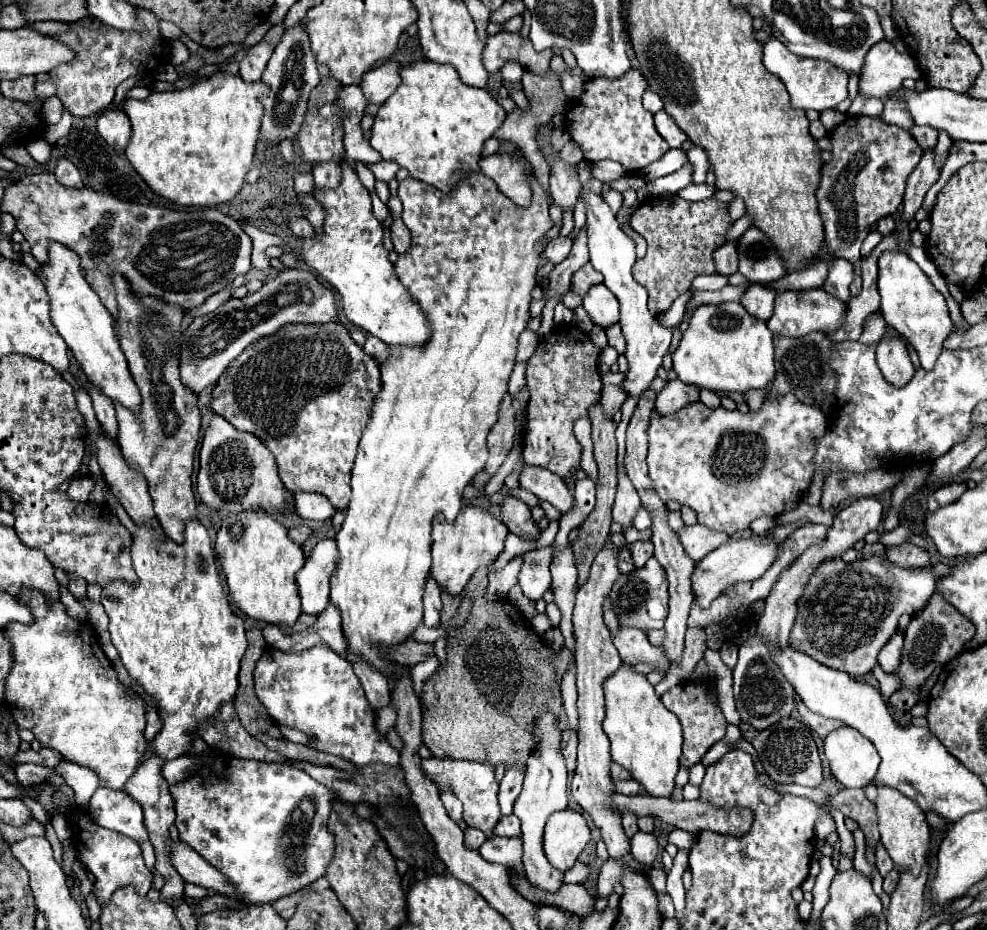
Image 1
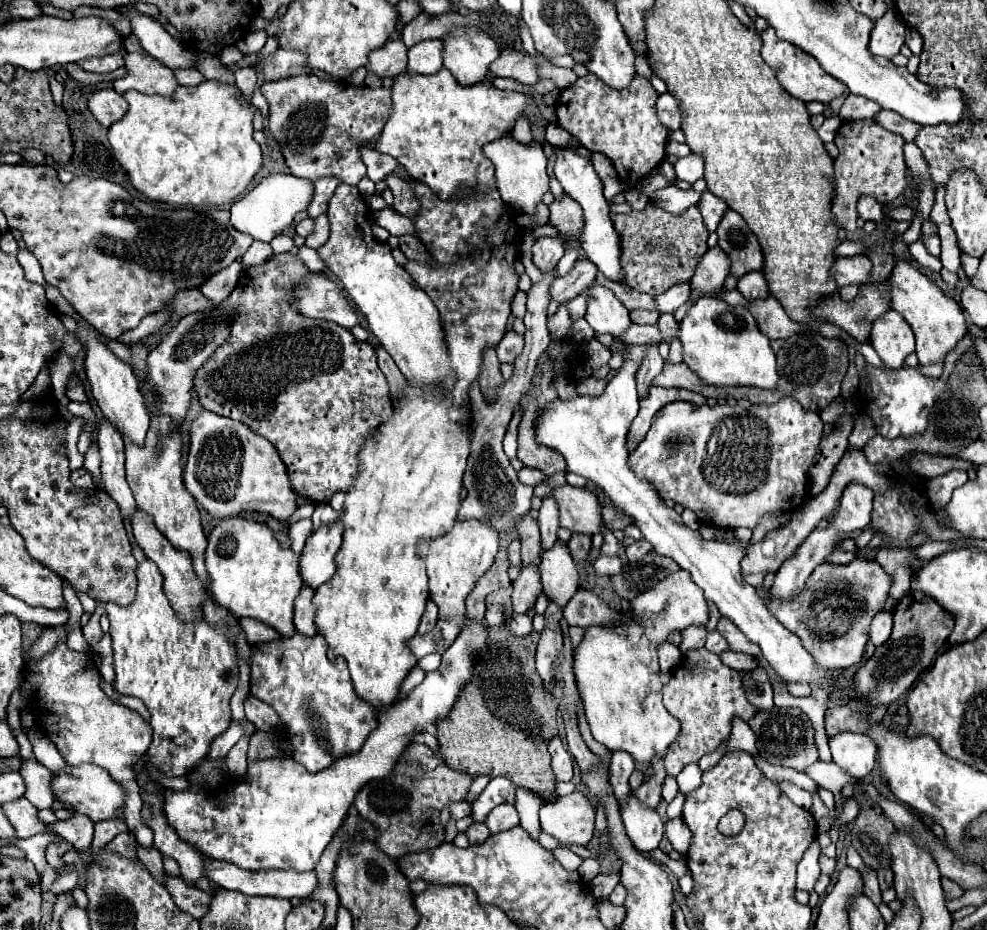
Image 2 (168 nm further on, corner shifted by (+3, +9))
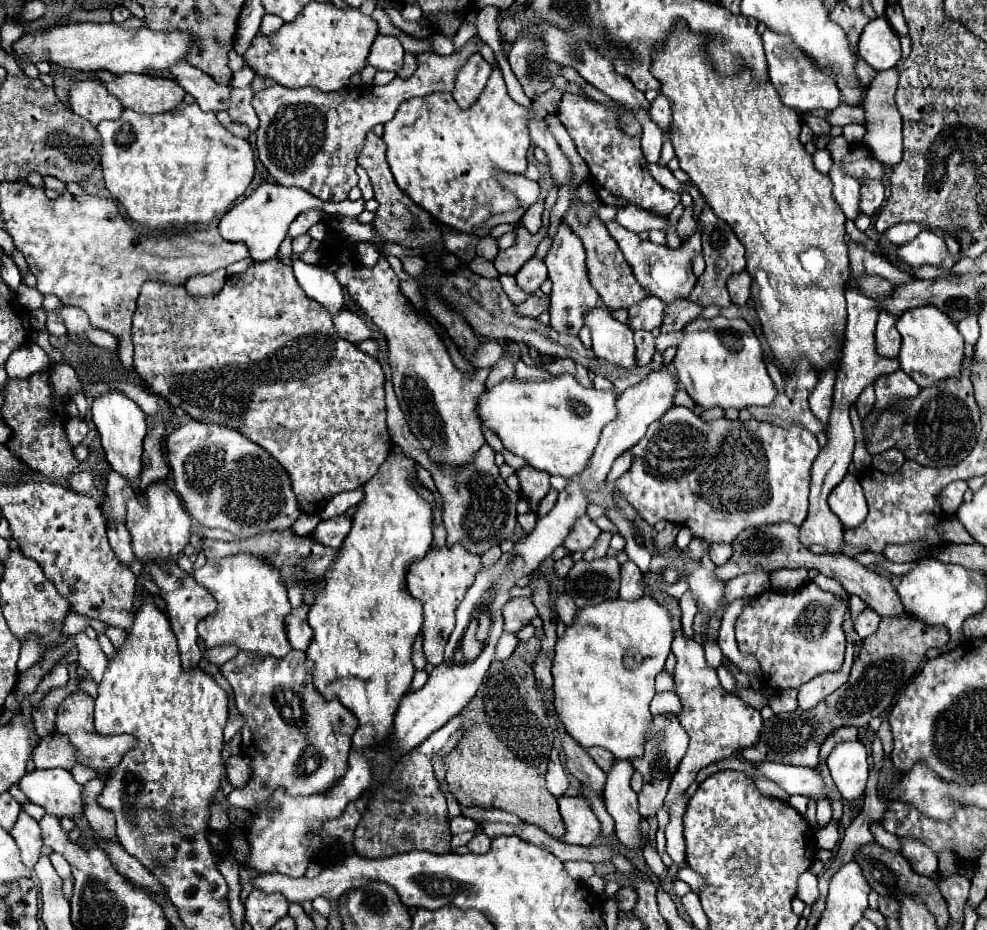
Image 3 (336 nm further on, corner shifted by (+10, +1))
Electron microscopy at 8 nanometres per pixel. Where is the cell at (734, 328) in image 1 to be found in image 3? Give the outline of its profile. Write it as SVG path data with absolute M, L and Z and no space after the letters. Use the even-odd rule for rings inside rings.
M717 315L709 321L695 319L683 329L683 341L673 359L673 367L679 373L679 381L689 397L703 409L747 409L751 405L769 405L777 391L767 375L763 351L757 335L745 323L745 319L727 319Z

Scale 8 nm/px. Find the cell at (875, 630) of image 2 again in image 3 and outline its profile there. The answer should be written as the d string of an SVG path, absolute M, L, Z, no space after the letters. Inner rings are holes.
M865 609L865 611L855 619L855 631L861 635L861 639L865 639L865 637L869 637L869 635L873 635L873 633L877 631L879 621L881 621L881 617L879 617L875 611Z

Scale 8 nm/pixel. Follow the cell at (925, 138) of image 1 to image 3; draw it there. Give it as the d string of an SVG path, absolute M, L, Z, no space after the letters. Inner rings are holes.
M839 105L837 109L833 109L825 121L829 125L849 125L849 123L859 123L859 125L865 125L865 113L863 113L863 107L849 107L849 105Z

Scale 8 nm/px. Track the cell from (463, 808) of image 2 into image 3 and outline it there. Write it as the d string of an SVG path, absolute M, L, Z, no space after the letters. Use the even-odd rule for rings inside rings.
M459 815L459 817L451 819L451 833L453 833L453 835L465 833L465 831L475 831L475 829L477 829L477 823L475 823L473 819L469 819L469 817Z

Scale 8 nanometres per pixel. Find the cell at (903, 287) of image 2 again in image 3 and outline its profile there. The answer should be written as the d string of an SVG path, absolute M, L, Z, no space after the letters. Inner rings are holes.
M925 305L905 311L897 321L897 331L901 333L901 351L899 363L901 369L919 385L931 387L933 383L949 377L961 375L963 363L963 337L957 331L957 325L937 307Z

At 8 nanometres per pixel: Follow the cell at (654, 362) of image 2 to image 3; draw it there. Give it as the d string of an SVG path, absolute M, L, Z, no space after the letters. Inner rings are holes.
M651 333L635 335L637 345L637 365L647 365L655 355L655 337Z

